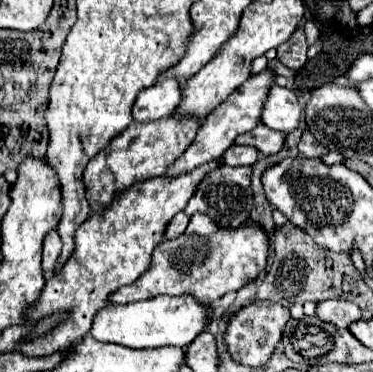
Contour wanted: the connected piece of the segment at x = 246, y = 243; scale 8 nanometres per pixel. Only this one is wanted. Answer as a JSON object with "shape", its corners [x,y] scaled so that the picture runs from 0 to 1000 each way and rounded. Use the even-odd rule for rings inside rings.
{"shape":[[[525,573],[483,637],[445,642],[413,669],[397,728],[359,766],[322,772],[290,804],[306,820],[332,820],[424,793],[515,793],[531,815],[568,825],[606,788],[676,761],[713,718],[713,691],[718,626],[697,605],[654,599],[643,616],[595,616],[563,583]]]}

